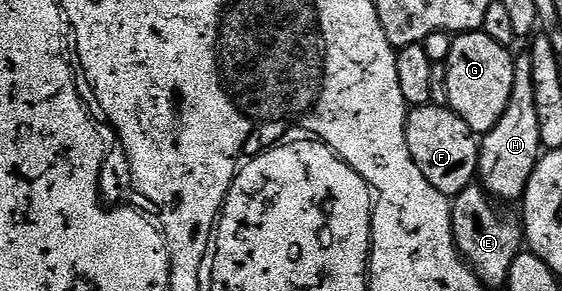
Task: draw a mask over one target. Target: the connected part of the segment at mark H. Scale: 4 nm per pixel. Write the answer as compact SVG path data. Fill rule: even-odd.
M528 53L518 54L513 60L513 84L511 101L503 117L479 139L477 152L477 179L480 186L494 200L502 204L516 204L527 189L527 181L541 160L543 148L539 137L539 112L535 109L535 81L531 69L531 57ZM517 199L517 200L516 200ZM505 202L505 203L504 203Z

